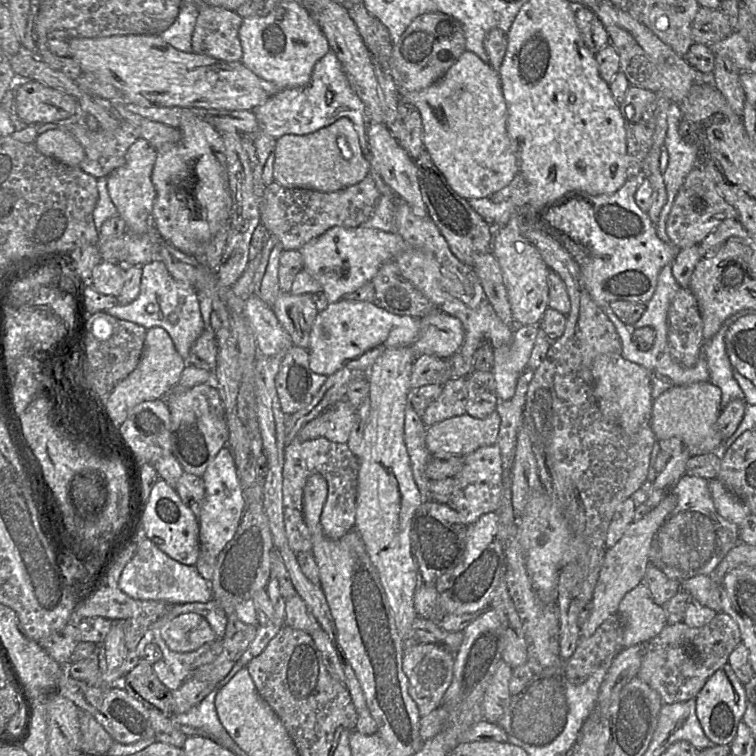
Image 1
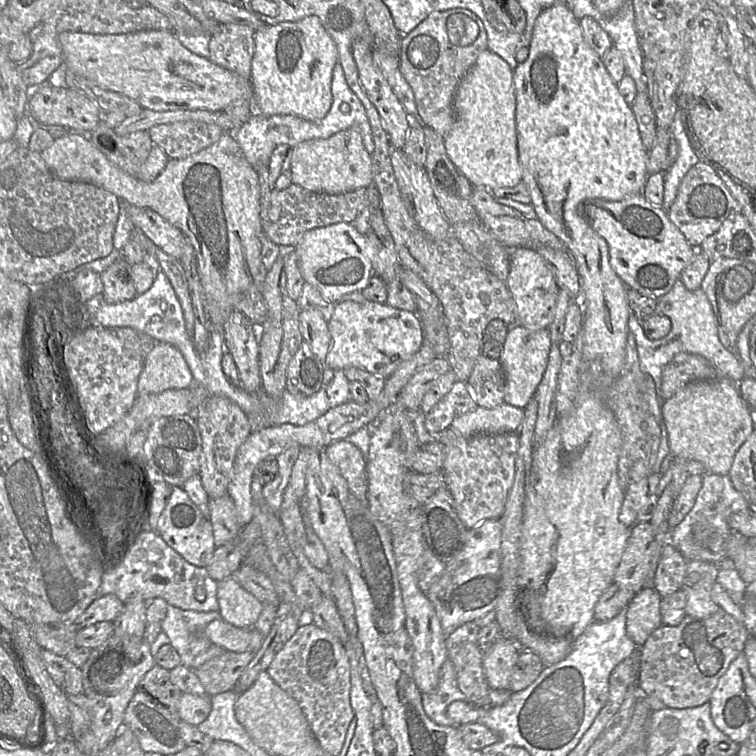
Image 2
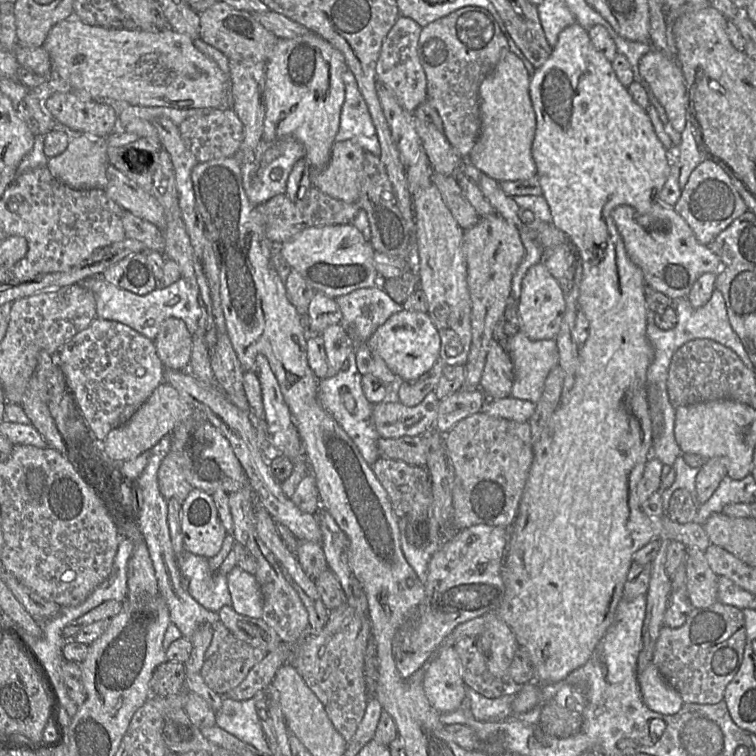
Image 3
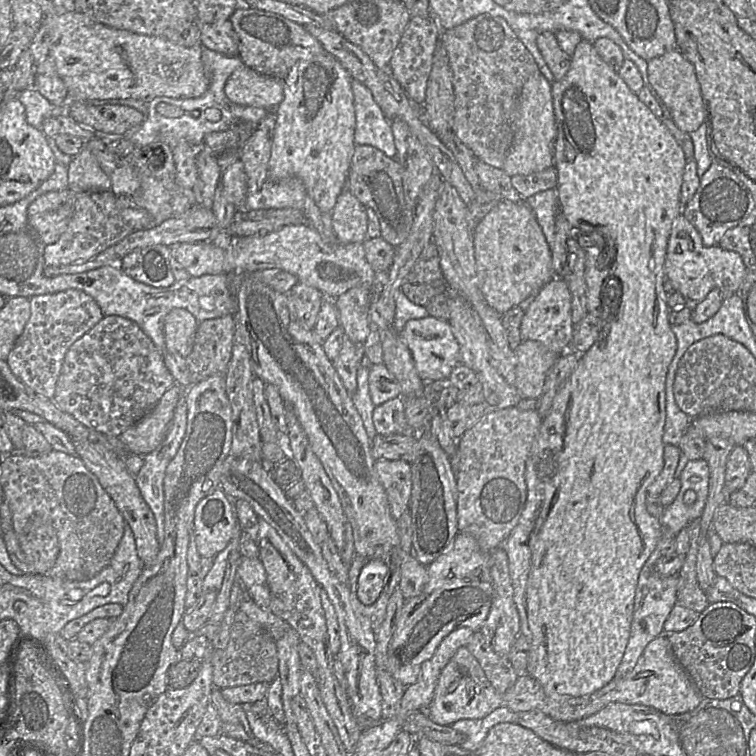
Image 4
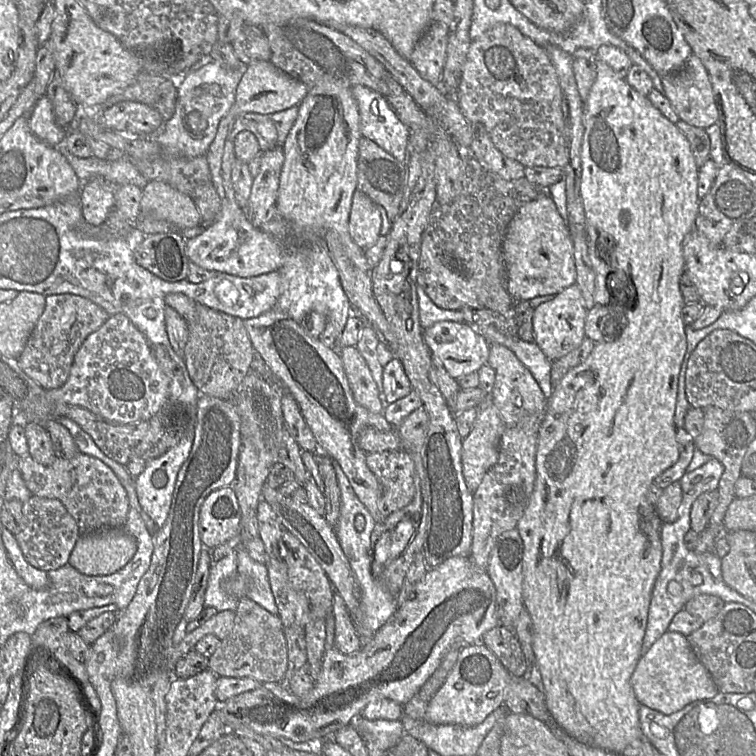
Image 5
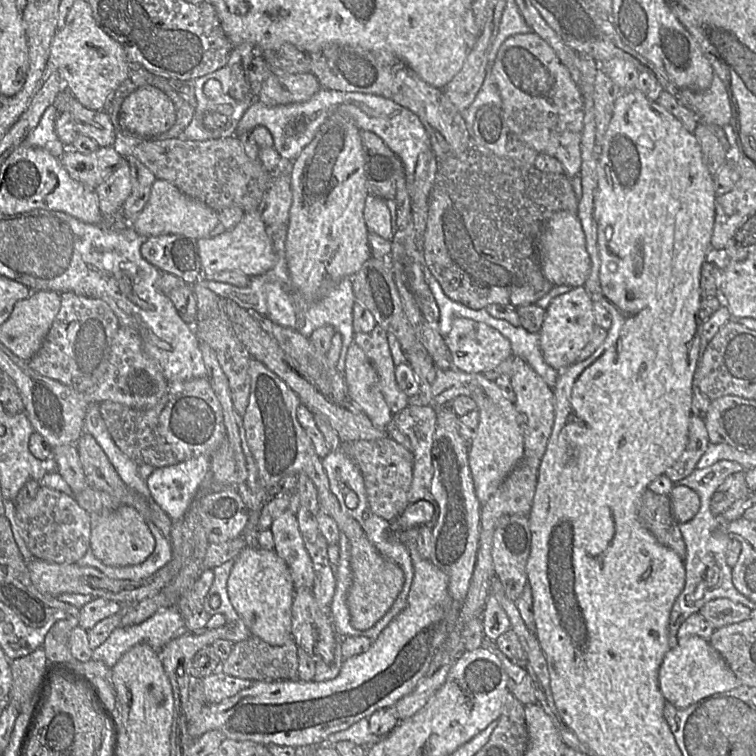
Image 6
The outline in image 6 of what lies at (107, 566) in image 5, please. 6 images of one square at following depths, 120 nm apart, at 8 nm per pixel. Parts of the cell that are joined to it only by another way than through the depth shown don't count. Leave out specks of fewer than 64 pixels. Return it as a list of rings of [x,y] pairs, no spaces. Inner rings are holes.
[[[132,506],[91,514],[90,552],[103,564],[129,566],[144,562],[154,552],[155,538],[145,518]]]

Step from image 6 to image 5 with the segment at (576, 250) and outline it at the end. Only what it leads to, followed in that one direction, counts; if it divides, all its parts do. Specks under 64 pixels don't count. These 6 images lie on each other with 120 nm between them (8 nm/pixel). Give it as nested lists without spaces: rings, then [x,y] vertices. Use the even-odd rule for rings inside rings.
[[[548,194],[524,204],[509,223],[503,243],[506,287],[518,302],[555,295],[576,281],[574,244],[567,222]]]

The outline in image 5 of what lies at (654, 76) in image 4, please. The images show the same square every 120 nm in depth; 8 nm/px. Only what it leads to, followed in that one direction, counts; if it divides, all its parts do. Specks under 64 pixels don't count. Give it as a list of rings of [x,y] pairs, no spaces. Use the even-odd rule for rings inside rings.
[[[692,55],[681,70],[661,76],[661,83],[662,92],[671,102],[680,120],[703,129],[717,124],[720,119],[718,101],[709,74],[698,57]]]

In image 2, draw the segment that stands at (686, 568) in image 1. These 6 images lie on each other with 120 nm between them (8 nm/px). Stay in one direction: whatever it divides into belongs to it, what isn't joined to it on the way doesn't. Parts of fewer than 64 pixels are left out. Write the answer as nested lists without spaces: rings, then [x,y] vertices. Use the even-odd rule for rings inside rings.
[[[715,473],[703,475],[702,487],[695,504],[684,519],[669,533],[669,543],[676,548],[686,561],[700,560],[719,566],[726,558],[726,544],[731,534],[728,524],[730,515],[747,510],[748,503],[733,486],[728,476]]]

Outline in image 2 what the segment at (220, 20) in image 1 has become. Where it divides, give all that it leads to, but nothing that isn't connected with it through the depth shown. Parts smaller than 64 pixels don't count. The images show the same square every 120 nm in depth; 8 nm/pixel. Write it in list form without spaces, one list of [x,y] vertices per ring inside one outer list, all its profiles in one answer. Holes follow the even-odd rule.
[[[220,24],[218,30],[210,36],[208,59],[239,77],[250,80],[254,31],[246,25]]]

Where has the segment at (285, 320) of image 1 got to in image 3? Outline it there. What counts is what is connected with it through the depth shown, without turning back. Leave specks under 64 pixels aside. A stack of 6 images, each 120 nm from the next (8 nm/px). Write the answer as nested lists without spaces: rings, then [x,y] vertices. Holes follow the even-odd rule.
[[[340,324],[328,326],[322,331],[320,336],[324,340],[328,363],[327,377],[332,377],[342,369],[344,362],[356,349]]]

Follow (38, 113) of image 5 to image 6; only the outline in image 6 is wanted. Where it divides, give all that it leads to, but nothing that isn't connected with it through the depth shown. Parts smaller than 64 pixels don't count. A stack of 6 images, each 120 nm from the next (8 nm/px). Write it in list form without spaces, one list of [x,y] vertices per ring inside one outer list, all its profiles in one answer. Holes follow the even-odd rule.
[[[53,104],[45,110],[37,127],[30,132],[21,144],[45,149],[54,156],[61,158],[66,150],[66,145],[56,133],[55,119],[56,107]]]

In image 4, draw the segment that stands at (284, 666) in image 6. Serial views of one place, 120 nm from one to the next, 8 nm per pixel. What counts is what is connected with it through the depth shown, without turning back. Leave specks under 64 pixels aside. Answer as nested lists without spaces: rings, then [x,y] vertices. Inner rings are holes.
[[[238,608],[226,647],[214,649],[211,656],[214,686],[221,689],[254,682],[271,682],[278,672],[277,651],[276,641],[269,632]]]

